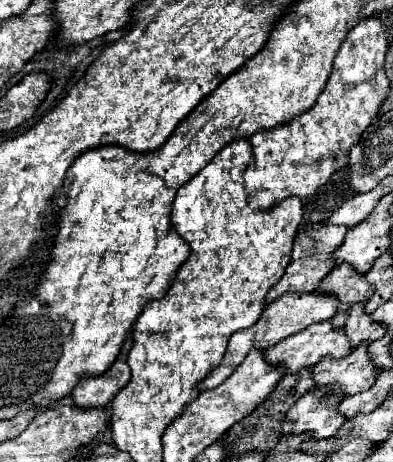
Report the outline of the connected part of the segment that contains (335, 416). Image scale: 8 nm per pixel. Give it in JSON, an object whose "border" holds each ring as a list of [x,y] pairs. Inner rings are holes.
{"border":[[[310,391],[300,397],[286,413],[282,421],[282,435],[310,433],[318,437],[334,437],[340,425],[346,421],[338,411],[340,393],[324,395],[322,391]]]}

